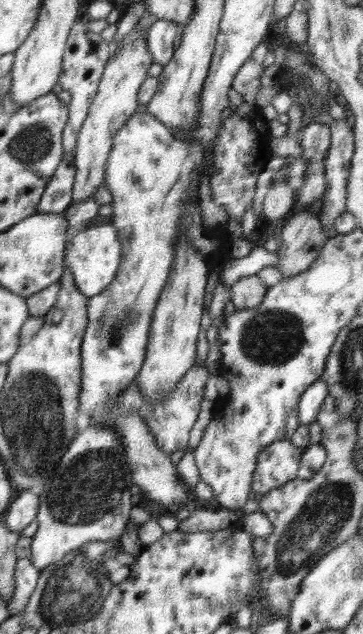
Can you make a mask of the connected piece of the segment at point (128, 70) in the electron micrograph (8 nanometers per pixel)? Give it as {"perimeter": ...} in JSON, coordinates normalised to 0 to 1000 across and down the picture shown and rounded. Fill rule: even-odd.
{"perimeter":[[[369,41],[364,49],[314,69],[306,91],[292,99],[278,120],[267,147],[245,167],[245,175],[229,192],[201,243],[207,287],[198,300],[198,322],[220,315],[248,315],[259,301],[284,292],[292,254],[303,246],[309,222],[331,200],[372,178],[380,170],[380,142],[391,129],[408,123],[408,109],[419,98],[419,84],[408,82],[402,55]]]}

